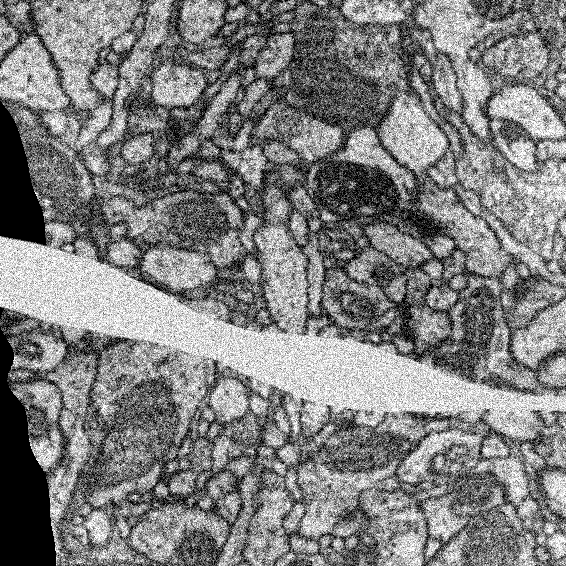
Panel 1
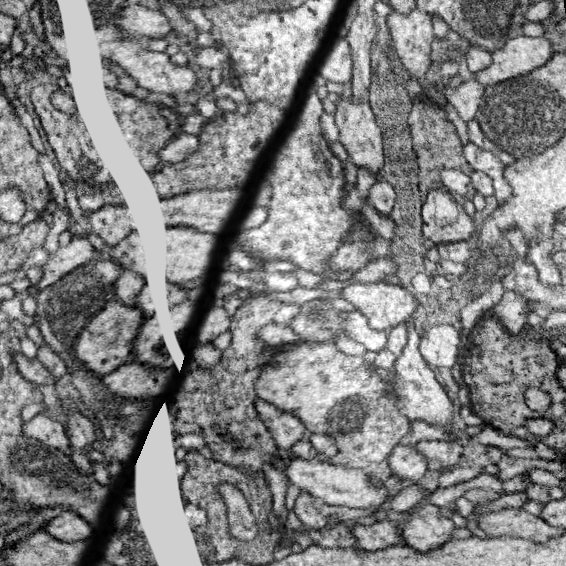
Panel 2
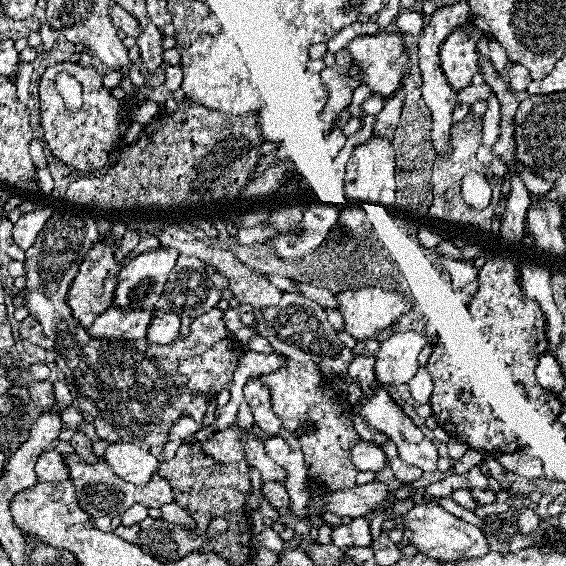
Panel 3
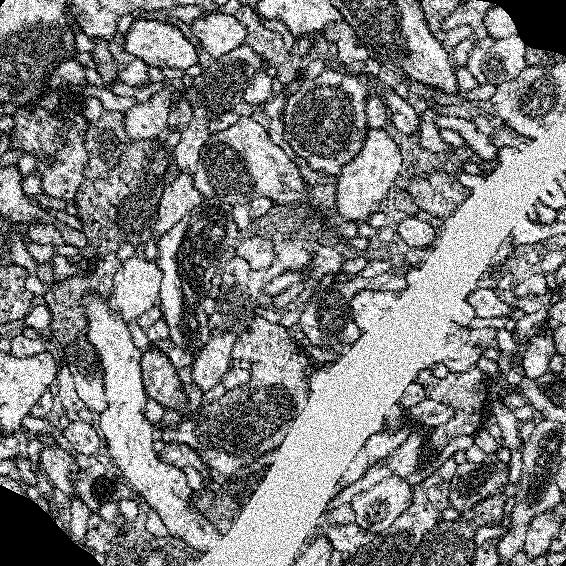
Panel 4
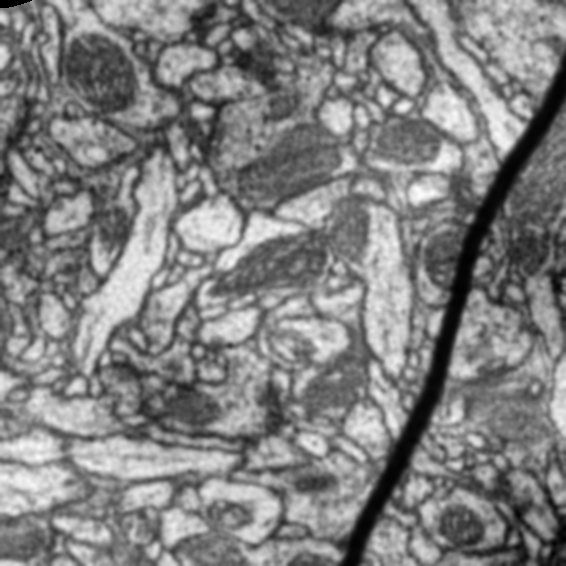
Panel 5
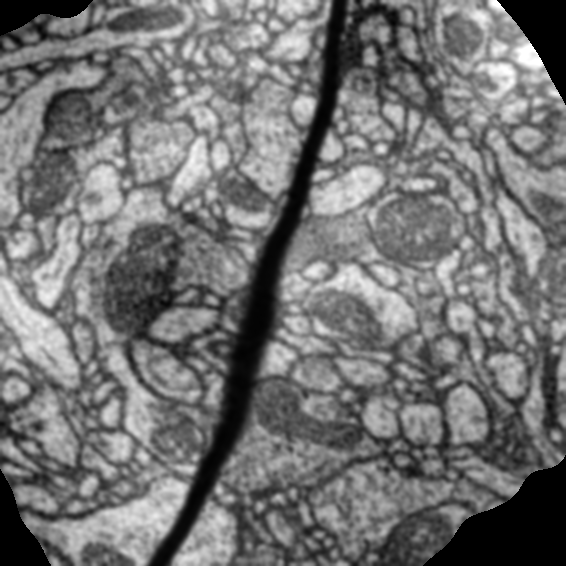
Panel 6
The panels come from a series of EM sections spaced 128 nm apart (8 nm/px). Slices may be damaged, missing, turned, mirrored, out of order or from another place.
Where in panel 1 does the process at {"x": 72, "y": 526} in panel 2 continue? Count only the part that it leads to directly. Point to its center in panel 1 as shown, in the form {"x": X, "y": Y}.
{"x": 515, "y": 421}

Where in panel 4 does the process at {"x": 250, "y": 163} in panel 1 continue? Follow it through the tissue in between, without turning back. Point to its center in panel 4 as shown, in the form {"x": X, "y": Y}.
{"x": 259, "y": 91}

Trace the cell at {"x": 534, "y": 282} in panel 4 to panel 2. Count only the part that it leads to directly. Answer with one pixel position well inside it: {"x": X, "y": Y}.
{"x": 442, "y": 454}

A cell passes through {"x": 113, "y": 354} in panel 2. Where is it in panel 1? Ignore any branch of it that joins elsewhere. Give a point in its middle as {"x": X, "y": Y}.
{"x": 444, "y": 212}

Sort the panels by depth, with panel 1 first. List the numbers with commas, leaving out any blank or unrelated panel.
1, 5, 4, 6, 3, 2

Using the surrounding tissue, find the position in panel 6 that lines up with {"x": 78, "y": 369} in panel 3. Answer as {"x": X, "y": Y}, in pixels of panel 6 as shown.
{"x": 89, "y": 310}

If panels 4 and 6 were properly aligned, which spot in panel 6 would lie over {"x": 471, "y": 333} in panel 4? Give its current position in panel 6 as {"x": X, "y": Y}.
{"x": 287, "y": 112}

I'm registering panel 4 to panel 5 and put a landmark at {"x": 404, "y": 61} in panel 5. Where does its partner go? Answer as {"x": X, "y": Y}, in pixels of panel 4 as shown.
{"x": 171, "y": 28}

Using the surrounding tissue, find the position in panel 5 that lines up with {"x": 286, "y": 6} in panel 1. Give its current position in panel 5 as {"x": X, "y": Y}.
{"x": 325, "y": 75}

